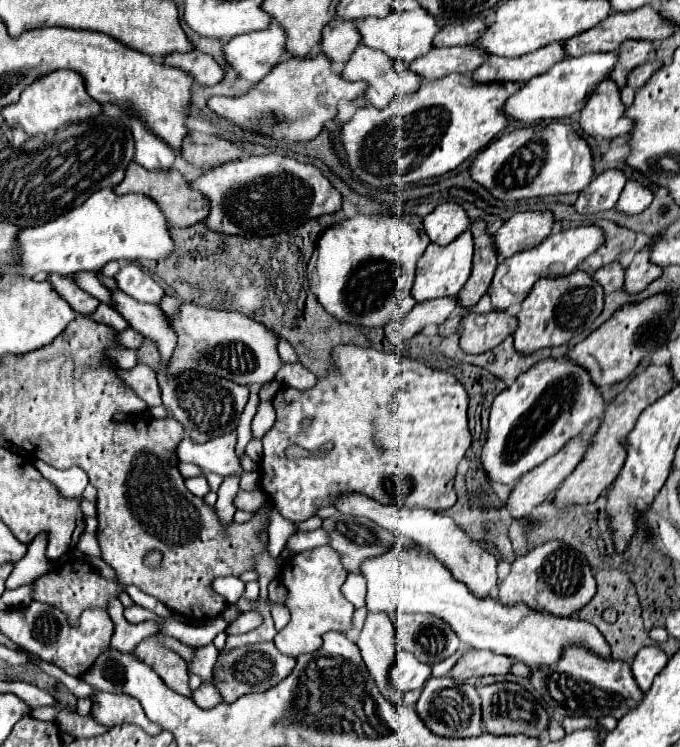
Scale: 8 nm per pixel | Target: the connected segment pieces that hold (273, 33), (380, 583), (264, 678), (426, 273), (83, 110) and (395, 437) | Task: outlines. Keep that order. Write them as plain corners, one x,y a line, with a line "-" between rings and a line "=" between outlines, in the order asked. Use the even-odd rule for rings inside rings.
272,22
266,30
236,36
224,46
224,54
242,78
260,82
286,56
284,26
=
394,546
386,554
366,560
362,564
362,576
368,580
366,608
370,612
386,612
390,616
396,612
426,612
440,616
464,644
476,650
506,654
534,668
556,664
568,644
578,644
598,656
610,658
610,646
594,624
580,618
556,618
532,610
526,604
506,606
490,596
478,598
464,582
458,582
444,564
430,554
418,554
414,548
402,550
=
252,644
248,648
236,648
232,652
220,652
218,664
214,668
214,672
220,672
220,680
216,680
216,688
224,696
224,702
236,702
244,694
264,692
276,686
292,672
294,662
296,662
294,658
284,656
274,644
=
470,230
462,232
456,240
452,240
446,246
438,246
438,244
432,242
426,248
422,260
418,262
416,282
414,282
414,288
412,288
412,296
416,298
416,302
432,300
432,298
438,298
438,296
456,296
460,292
460,288
466,284
466,280
470,278
472,252
474,252
474,240
472,240
=
54,70
48,76
42,76
40,80
32,82
24,92
20,94
20,100
16,104
8,104
2,110
4,120
8,126
16,128
22,126
28,136
36,134
46,134
62,128
66,122
76,122
76,120
86,120
102,112
102,106
88,96
84,82
78,72
72,70
=
336,346
334,348
334,362
336,362
336,370
330,372
324,380
318,380
318,384
310,390
304,392
294,392
294,388
282,388
276,398
274,398
274,408
276,408
276,422
272,426
272,430
264,436
264,454
262,454
262,462
260,466
264,466
264,476
260,476
260,486
262,490
270,496
270,500
274,502
274,506
278,508
278,512
288,518
292,522
304,522
308,518
312,518
316,514
318,508
322,506
334,506
334,502
342,496
342,494
364,494
372,500
378,500
380,504
398,504
398,506
420,506
420,508
432,508
432,510
446,510
456,502
456,492
454,492
454,476
456,476
456,468
458,462
462,460
464,452
470,446
470,432
468,432
468,420
466,420
466,408
468,408
468,396
466,390
462,388
462,384
448,372
442,370
434,370
426,364
418,364
416,360
408,360
404,356
396,356
396,354
386,354
386,352
378,352
376,348
360,348
360,346
-
324,442
332,442
332,448
324,454
318,454
318,450
324,446
-
290,444
298,444
302,448
306,448
308,452
312,452
312,456
308,458
296,458
296,460
288,460
284,450

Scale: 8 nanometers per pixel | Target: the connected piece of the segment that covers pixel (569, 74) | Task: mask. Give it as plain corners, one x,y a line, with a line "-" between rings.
600,52
600,54
584,54
584,56
566,56
560,64
552,66
542,76
534,76
528,84
522,84
520,92
512,94
504,106
504,112
510,118
524,122
526,126
538,124
542,120
562,120
580,112
588,100
588,96
598,88
602,80
606,80
618,60
616,52

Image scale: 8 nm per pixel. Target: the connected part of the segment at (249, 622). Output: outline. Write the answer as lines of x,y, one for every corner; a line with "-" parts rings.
252,610
252,612
244,612
238,620
234,620
228,628
226,628
226,632
228,634
240,634
240,632
250,632
252,628
258,628
262,622
260,622
260,614
256,612
256,610

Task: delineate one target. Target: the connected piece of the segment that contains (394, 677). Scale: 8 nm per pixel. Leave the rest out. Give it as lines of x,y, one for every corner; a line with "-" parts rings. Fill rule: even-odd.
398,650
396,658
388,670
388,686
398,692
408,692
422,688
430,678
430,666
416,660
412,652

